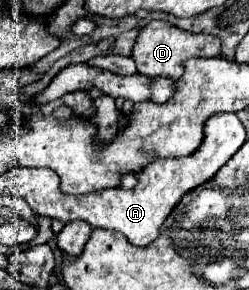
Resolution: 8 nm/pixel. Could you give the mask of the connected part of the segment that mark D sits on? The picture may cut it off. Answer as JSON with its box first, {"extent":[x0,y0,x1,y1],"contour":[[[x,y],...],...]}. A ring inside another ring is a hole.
{"extent":[131,21,221,79],"contour":[[[149,21],[133,47],[131,57],[137,63],[137,71],[147,77],[171,77],[179,79],[185,71],[183,63],[189,57],[219,57],[221,55],[221,41],[219,37],[207,35],[207,33],[185,33],[185,29],[177,29],[175,25],[169,25],[167,21]]]}

